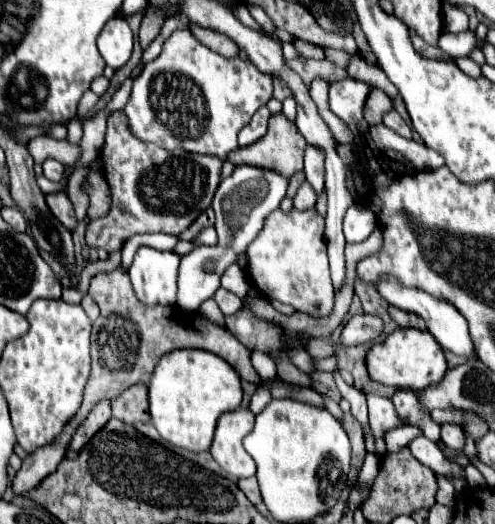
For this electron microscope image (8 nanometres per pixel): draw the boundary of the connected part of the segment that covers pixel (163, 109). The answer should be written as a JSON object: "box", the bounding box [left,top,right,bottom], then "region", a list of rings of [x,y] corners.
{"box":[123,29,273,159],"region":[[[177,29],[165,41],[163,53],[159,59],[145,65],[143,73],[133,81],[131,95],[123,113],[131,125],[131,133],[135,133],[145,143],[155,143],[163,149],[185,149],[189,153],[215,155],[219,159],[227,159],[227,153],[235,151],[237,133],[251,121],[253,113],[267,105],[273,97],[273,77],[269,73],[261,73],[253,63],[243,61],[239,57],[227,59],[217,55],[209,47],[203,47],[187,29]]]}

